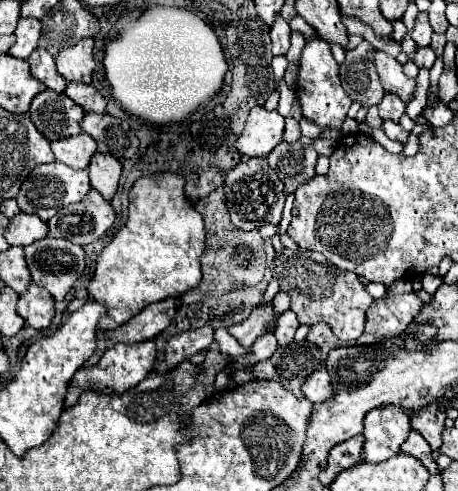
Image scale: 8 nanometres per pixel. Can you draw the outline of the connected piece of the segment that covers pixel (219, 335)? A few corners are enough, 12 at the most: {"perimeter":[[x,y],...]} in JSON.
{"perimeter":[[216,329],[220,353],[226,357],[250,353],[240,349],[226,329]]}

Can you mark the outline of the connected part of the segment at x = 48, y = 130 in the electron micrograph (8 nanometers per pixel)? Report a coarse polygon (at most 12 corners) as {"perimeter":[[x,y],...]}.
{"perimeter":[[50,89],[30,103],[48,141],[78,135],[84,109]]}

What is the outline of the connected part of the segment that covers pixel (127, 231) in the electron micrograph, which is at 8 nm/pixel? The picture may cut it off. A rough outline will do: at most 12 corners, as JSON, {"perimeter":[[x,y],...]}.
{"perimeter":[[180,175],[140,177],[90,297],[114,329],[202,277]]}

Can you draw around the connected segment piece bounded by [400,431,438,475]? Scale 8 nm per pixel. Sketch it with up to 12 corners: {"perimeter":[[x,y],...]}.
{"perimeter":[[412,431],[402,443],[400,451],[416,459],[430,475],[438,473],[432,459],[432,449]]}

